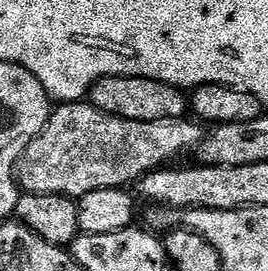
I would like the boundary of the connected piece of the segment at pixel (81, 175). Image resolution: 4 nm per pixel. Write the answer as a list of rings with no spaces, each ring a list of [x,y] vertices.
[[[87,100],[56,105],[43,131],[29,144],[29,148],[25,148],[17,167],[17,181],[28,194],[60,194],[76,200],[84,198],[89,192],[97,192],[97,188],[130,187],[149,171],[174,163],[171,162],[174,158],[179,158],[190,150],[191,153],[198,151],[205,137],[204,127],[198,121],[187,121],[125,120],[101,112]]]

